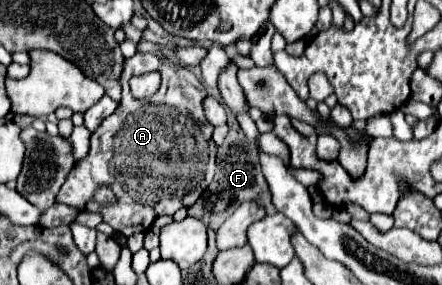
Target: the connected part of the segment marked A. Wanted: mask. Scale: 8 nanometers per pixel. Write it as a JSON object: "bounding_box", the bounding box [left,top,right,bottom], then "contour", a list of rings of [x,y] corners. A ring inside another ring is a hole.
{"bounding_box":[56,52,216,236],"contour":[[[136,52],[132,58],[124,62],[124,70],[120,74],[122,86],[122,100],[112,116],[108,116],[100,128],[92,134],[92,146],[88,156],[78,162],[72,172],[68,174],[66,182],[62,184],[56,200],[76,208],[78,212],[98,212],[102,214],[104,222],[108,222],[118,234],[132,236],[138,232],[148,232],[152,222],[158,216],[172,216],[182,206],[192,206],[206,186],[214,178],[216,168],[216,144],[212,140],[212,124],[206,122],[202,102],[208,96],[202,82],[190,72],[186,66],[180,66],[172,60],[160,60],[156,54],[140,54]],[[150,70],[158,70],[162,74],[162,86],[150,100],[138,100],[132,96],[128,80],[134,74],[144,74]],[[104,182],[118,182],[118,202],[114,204],[98,204],[94,202],[94,192]]]}

